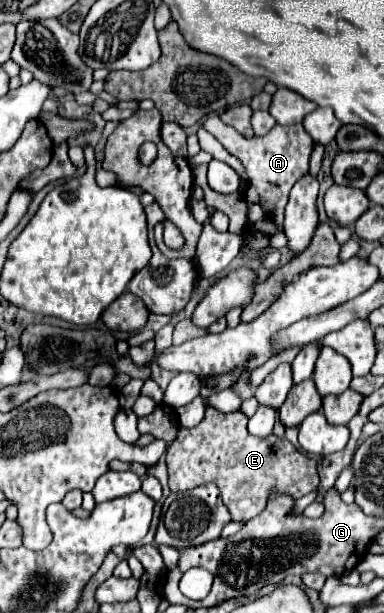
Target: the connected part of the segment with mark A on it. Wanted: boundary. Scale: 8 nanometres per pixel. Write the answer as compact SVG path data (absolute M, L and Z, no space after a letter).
M216 114L208 116L202 126L232 156L236 156L248 172L248 186L244 192L244 198L248 202L248 232L262 232L266 236L274 236L276 232L282 232L282 220L290 190L298 178L308 174L308 160L314 148L312 136L304 130L302 124L292 124L292 126L276 124L266 136L244 138L232 126L224 124Z

